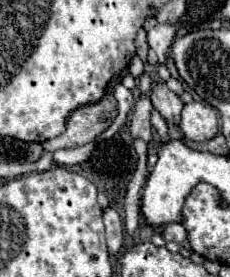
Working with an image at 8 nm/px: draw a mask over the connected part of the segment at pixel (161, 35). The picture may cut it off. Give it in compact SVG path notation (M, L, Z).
M157 24L155 28L147 30L149 48L153 48L159 56L159 60L163 60L163 62L167 58L167 50L171 48L173 36L175 36L175 26L171 26L171 24Z

